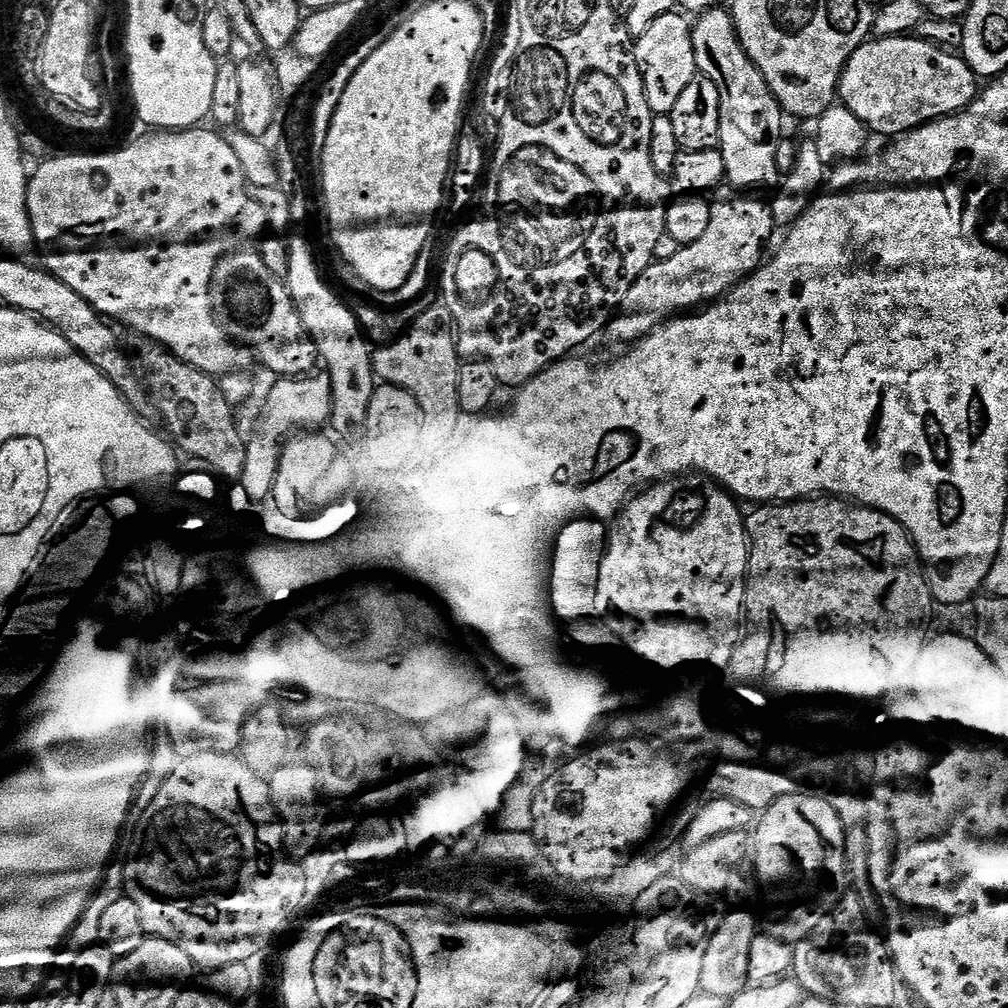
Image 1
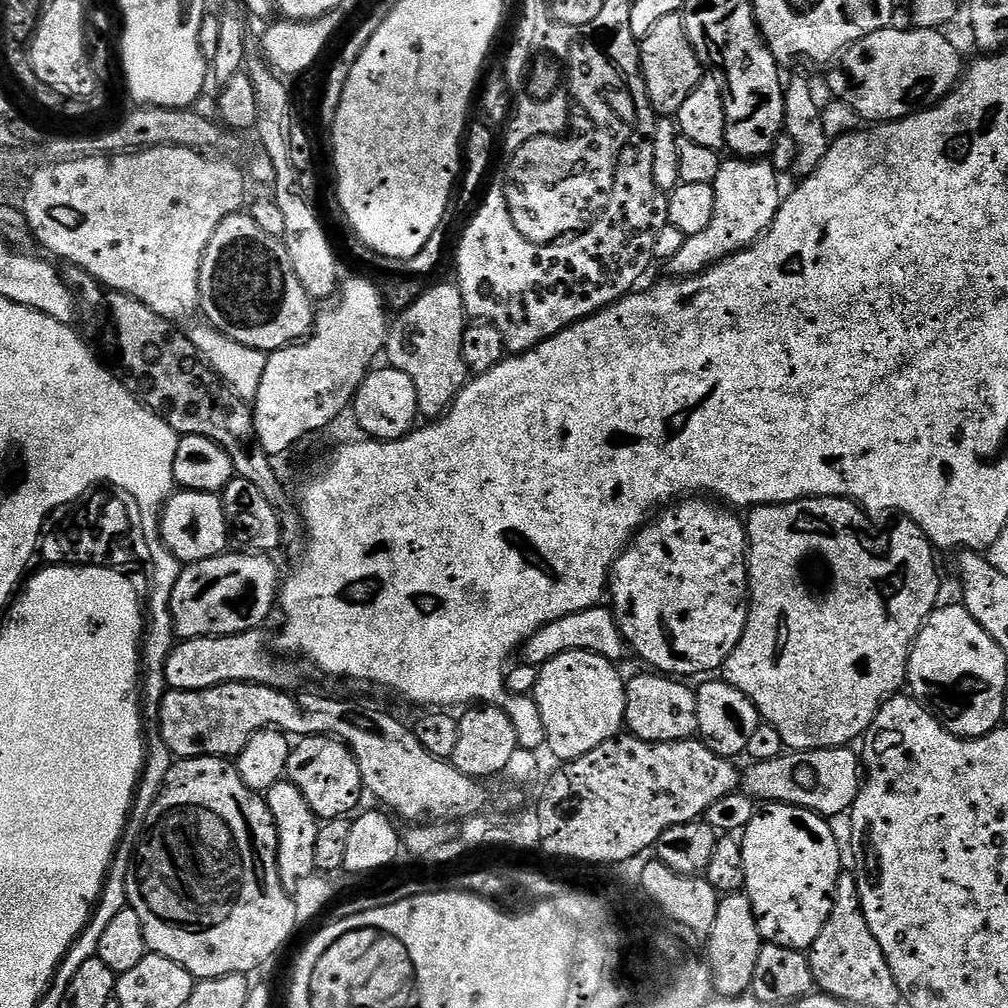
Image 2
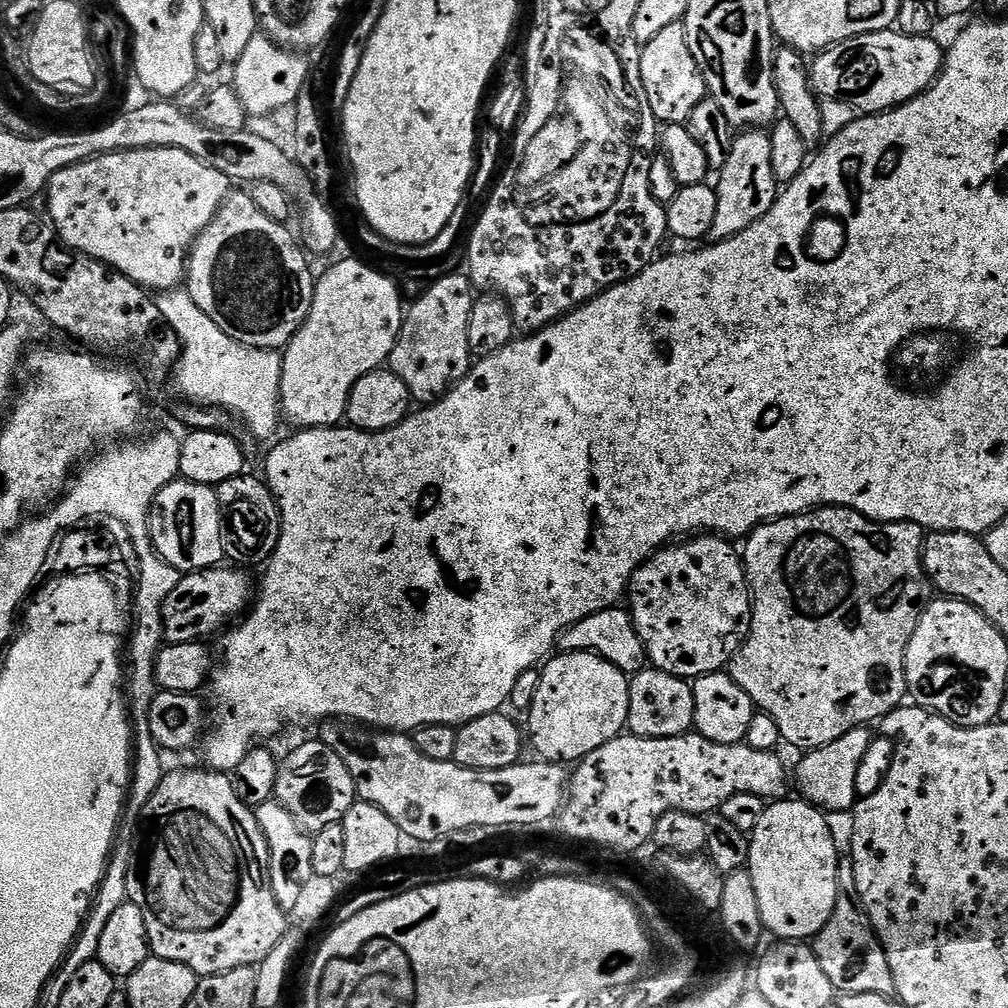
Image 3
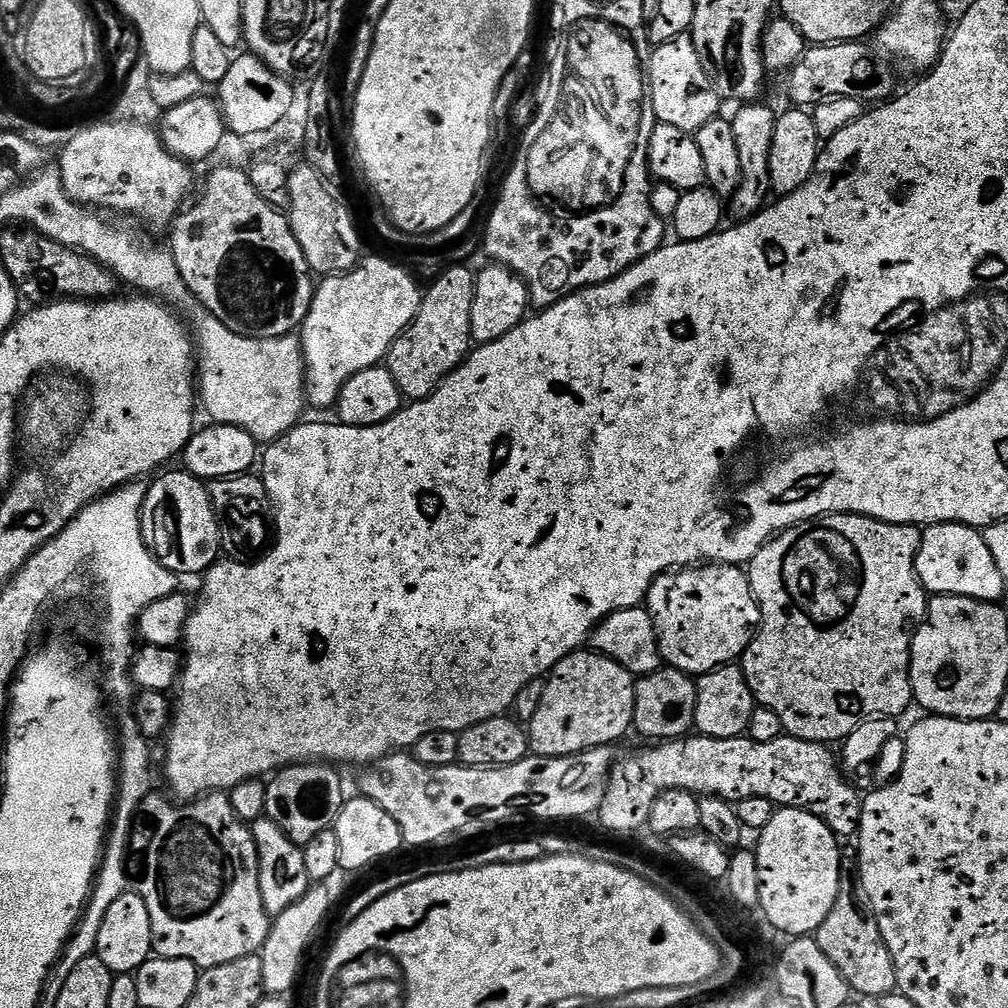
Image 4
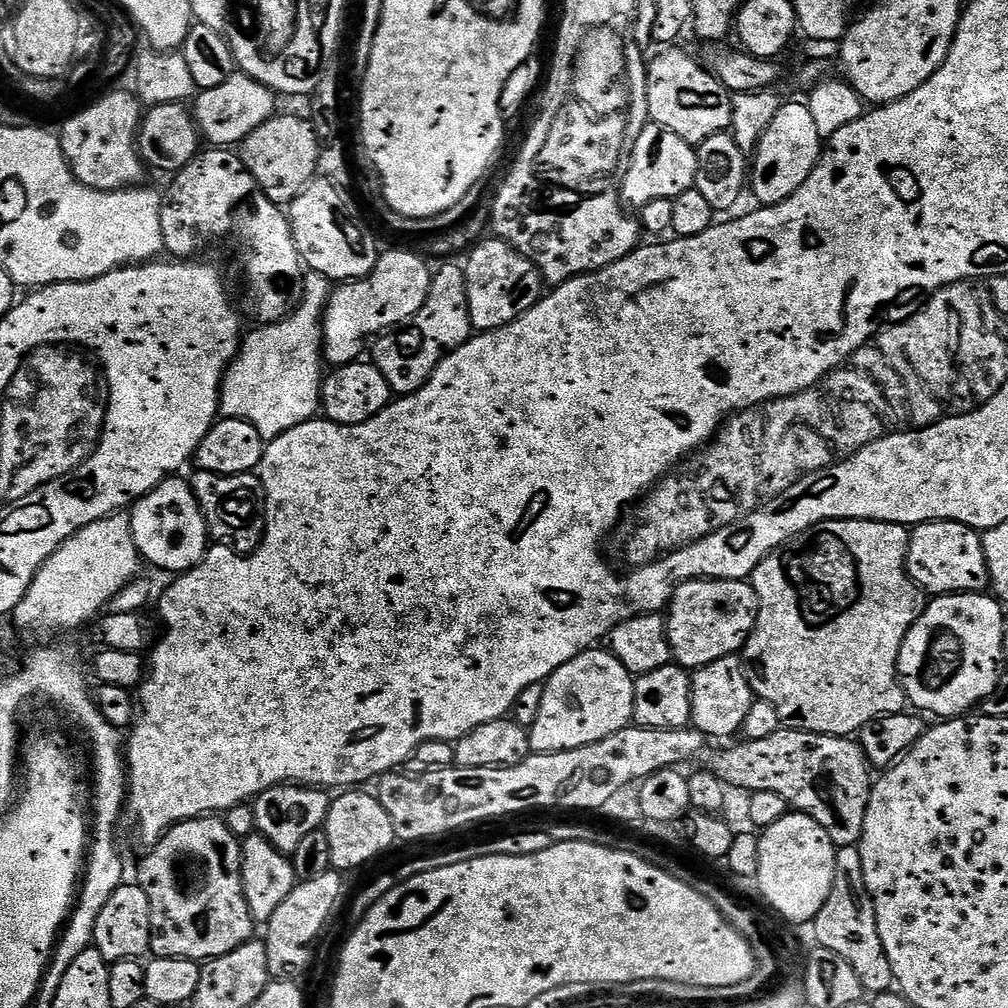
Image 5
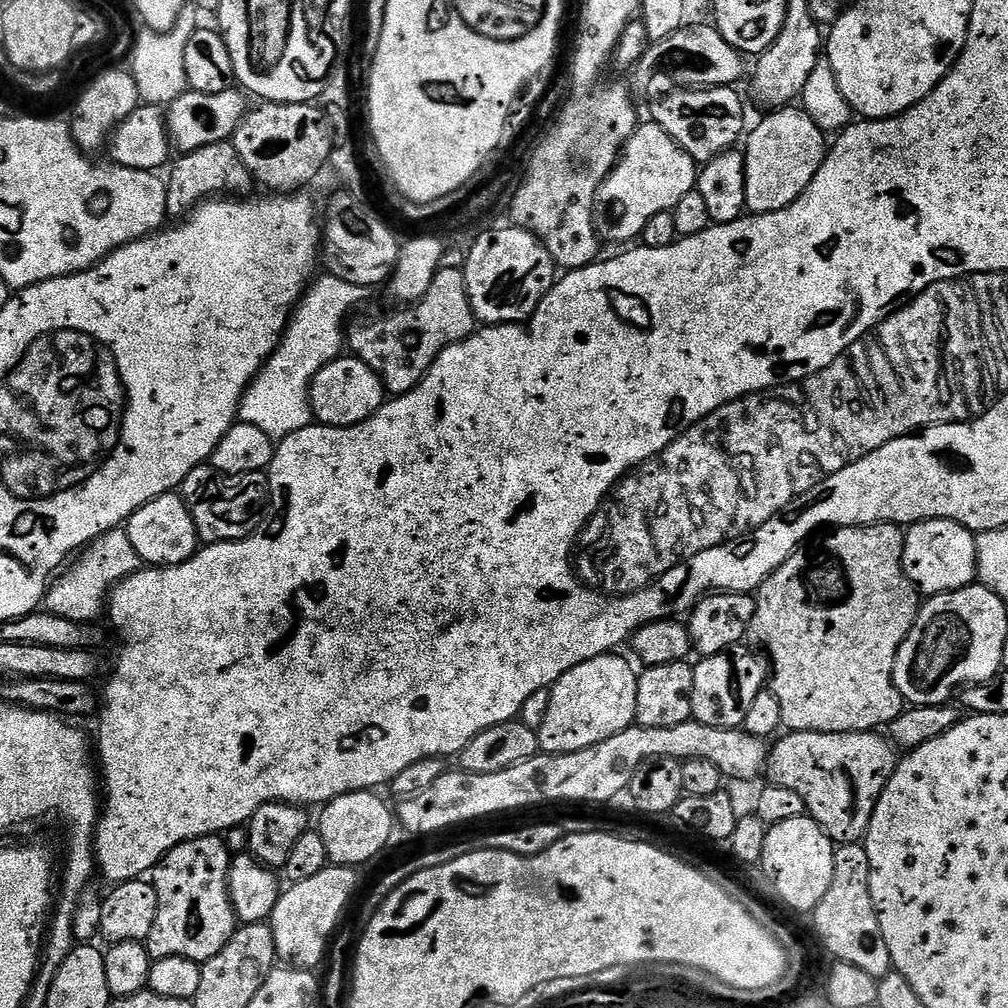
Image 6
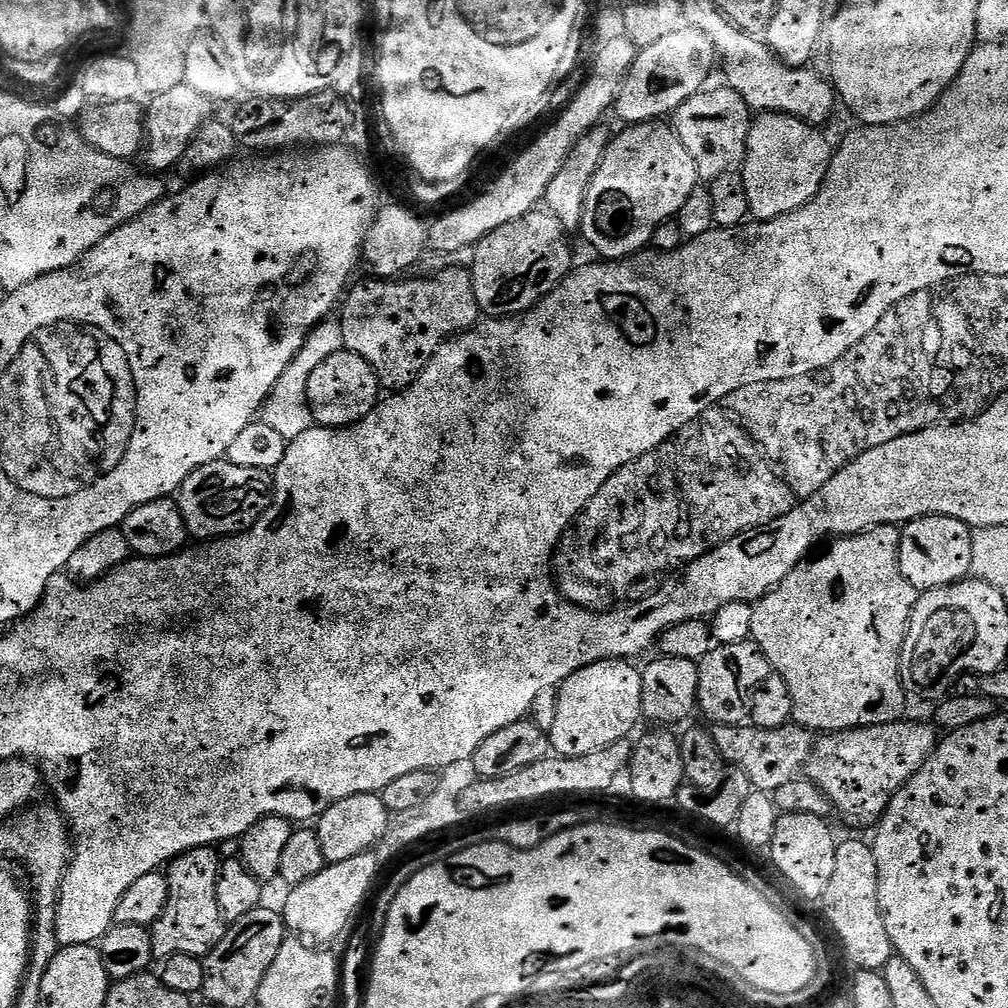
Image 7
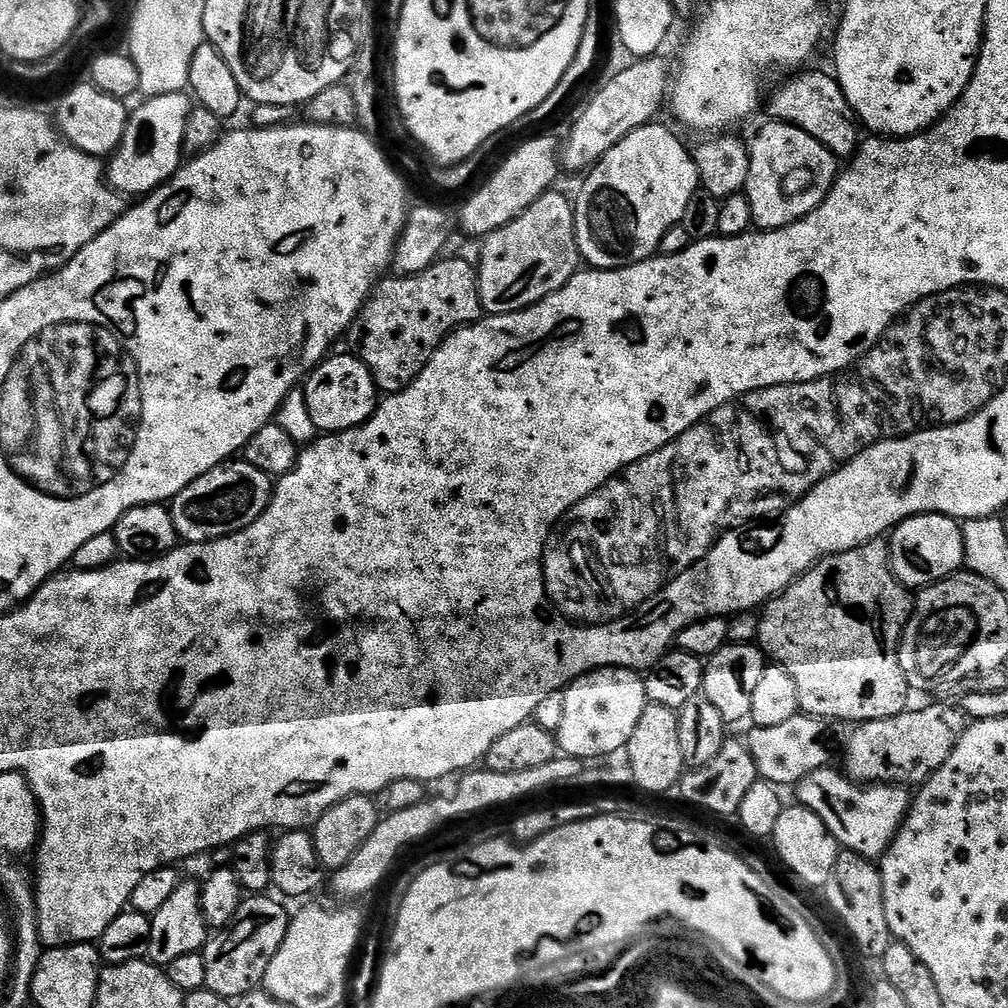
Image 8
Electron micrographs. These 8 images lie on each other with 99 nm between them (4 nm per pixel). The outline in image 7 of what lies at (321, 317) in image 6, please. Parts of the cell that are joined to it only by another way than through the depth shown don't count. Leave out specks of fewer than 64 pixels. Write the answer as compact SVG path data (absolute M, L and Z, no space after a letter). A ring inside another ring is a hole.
M339 319L323 320L308 335L302 350L298 350L294 362L290 362L290 366L286 366L286 374L282 374L282 378L278 378L274 390L270 390L262 409L262 422L273 428L277 434L282 434L282 438L286 441L298 438L298 434L306 434L306 430L314 427L312 411L308 405L308 395L306 394L306 386L310 386L310 374L314 374L314 370L318 370L318 366L322 366L322 362L326 362L326 358L330 358L330 354L338 354L342 351L345 351L345 347L342 342L342 326Z

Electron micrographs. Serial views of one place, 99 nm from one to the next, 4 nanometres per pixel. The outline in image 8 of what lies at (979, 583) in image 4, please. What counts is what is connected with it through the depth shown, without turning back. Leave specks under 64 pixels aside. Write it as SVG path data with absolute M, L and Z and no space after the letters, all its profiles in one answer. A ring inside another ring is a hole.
M927 512L904 520L897 528L892 529L887 545L892 572L909 590L923 590L929 584L947 580L965 567L964 530L961 521L937 512Z

